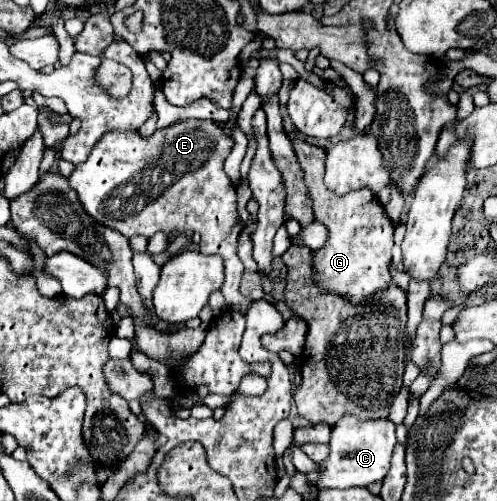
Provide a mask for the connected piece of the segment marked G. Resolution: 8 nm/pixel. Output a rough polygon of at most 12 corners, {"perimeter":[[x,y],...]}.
{"perimeter":[[292,139],[324,291],[362,303],[388,287],[394,225],[372,191],[324,187],[326,149]]}

